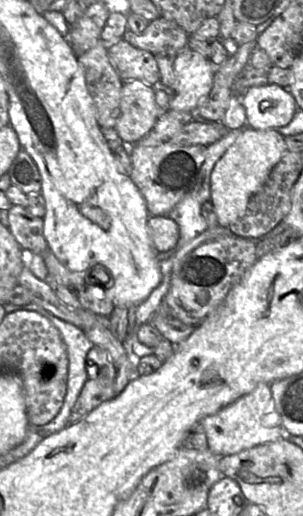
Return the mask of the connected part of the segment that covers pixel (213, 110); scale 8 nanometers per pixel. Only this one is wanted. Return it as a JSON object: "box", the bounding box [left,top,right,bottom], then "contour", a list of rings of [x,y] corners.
{"box":[194,38,257,123],"contour":[[[233,38],[221,39],[227,50],[228,59],[217,67],[208,97],[194,112],[195,116],[198,115],[202,120],[213,123],[222,123],[230,99],[235,94],[233,93],[234,83],[257,48],[257,41],[238,46]]]}

